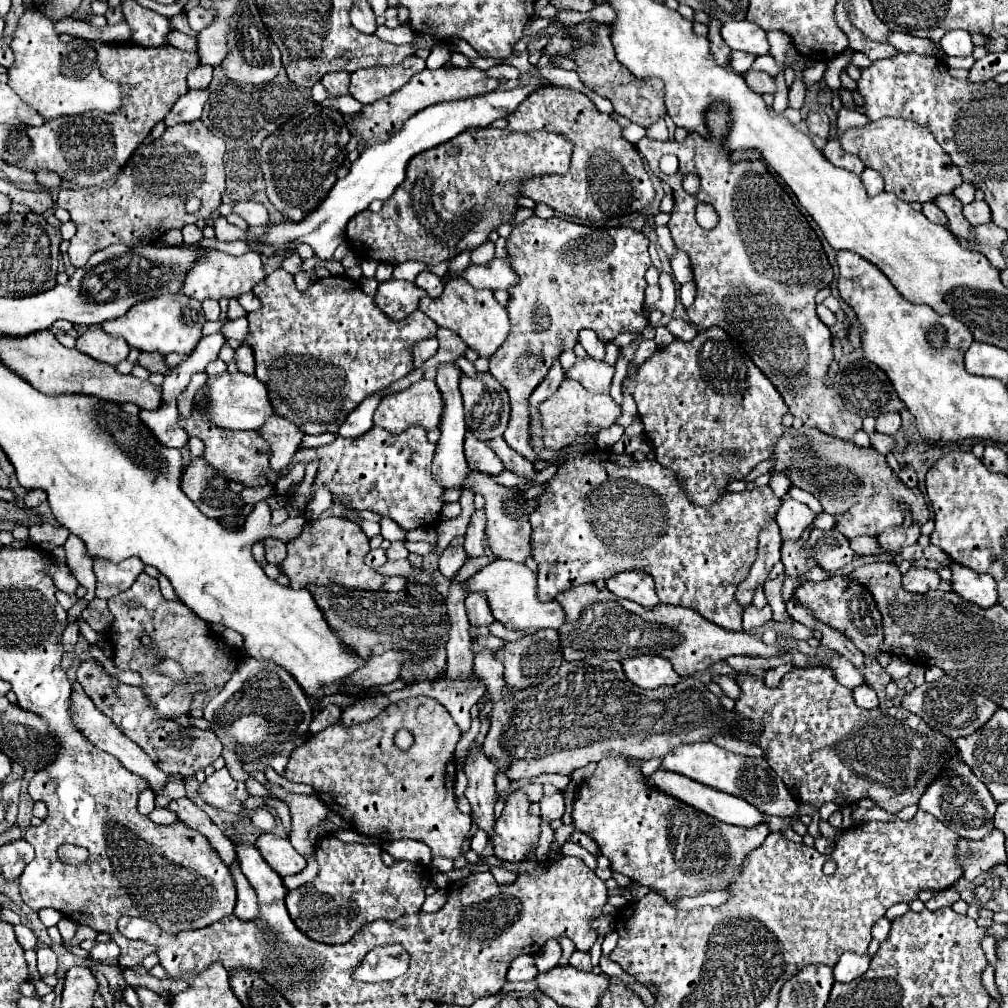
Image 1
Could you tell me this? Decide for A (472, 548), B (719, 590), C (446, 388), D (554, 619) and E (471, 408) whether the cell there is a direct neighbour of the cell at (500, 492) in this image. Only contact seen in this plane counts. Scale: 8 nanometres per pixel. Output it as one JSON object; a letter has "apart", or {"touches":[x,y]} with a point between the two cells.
{"A":{"touches":[484,526]},"B":{"touches":[530,527]},"C":{"touches":[466,478]},"D":{"touches":[510,560]},"E":"apart"}

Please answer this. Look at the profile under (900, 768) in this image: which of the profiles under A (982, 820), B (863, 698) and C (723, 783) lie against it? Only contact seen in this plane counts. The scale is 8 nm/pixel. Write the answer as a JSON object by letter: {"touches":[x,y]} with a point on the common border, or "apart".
{"A":{"touches":[927,787]},"B":{"touches":[860,706]},"C":{"touches":[783,781]}}

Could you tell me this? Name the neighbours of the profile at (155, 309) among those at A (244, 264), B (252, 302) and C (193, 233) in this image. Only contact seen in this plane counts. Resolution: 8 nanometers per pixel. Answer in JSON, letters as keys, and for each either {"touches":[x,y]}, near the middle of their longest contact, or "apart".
{"A":{"touches":[190,296]},"B":"apart","C":"apart"}

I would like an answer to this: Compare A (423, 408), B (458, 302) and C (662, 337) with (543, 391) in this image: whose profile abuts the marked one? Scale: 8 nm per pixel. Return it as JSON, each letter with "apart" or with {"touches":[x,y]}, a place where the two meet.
{"A":"apart","B":"apart","C":"apart"}

